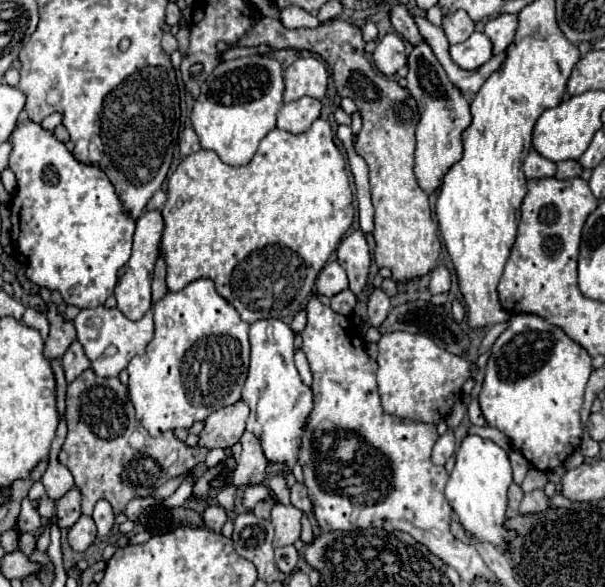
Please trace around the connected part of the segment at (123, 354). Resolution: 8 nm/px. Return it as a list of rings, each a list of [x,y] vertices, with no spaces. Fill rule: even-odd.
[[[95,307],[95,309],[83,309],[75,319],[73,325],[77,329],[77,341],[83,345],[87,359],[91,361],[91,367],[97,377],[117,377],[127,363],[135,355],[143,355],[147,343],[153,339],[153,313],[149,311],[139,321],[129,321],[119,309],[107,309],[107,307]],[[107,349],[115,349],[113,355],[107,355]]]

